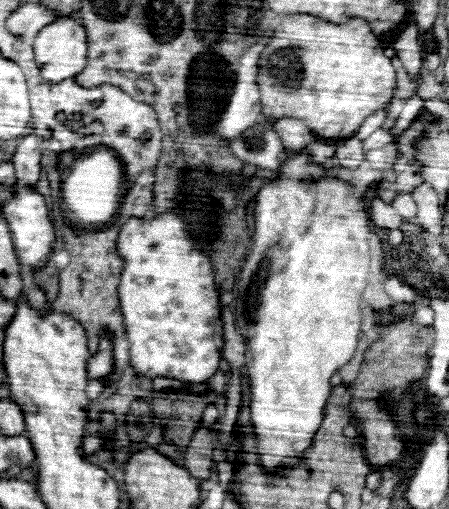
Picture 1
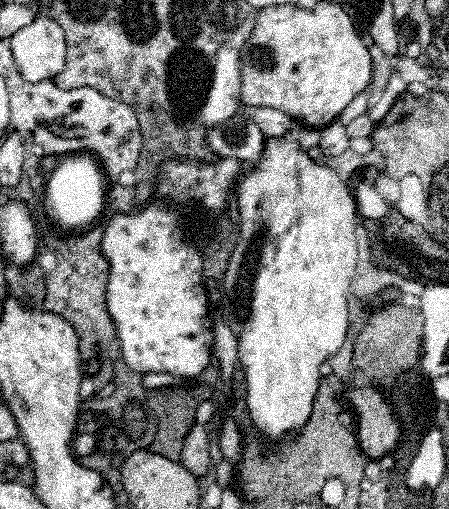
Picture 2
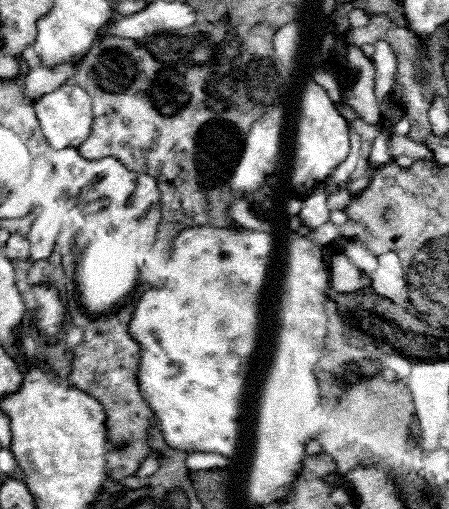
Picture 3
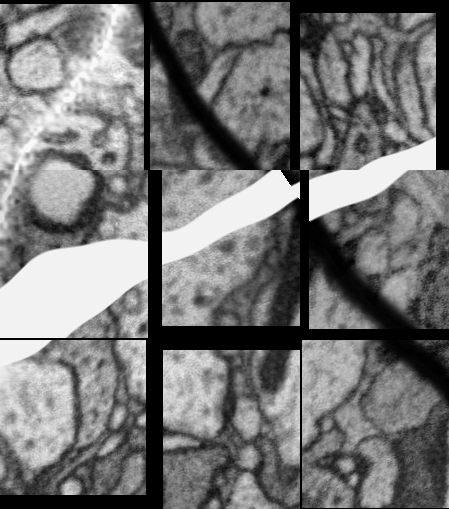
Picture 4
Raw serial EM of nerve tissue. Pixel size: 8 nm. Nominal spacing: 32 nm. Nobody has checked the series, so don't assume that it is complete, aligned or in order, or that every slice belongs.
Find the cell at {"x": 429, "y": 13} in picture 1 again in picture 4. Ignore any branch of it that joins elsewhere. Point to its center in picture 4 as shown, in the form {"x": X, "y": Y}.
{"x": 361, "y": 63}

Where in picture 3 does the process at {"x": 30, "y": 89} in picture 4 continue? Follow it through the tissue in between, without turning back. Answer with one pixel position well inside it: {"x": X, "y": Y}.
{"x": 65, "y": 116}

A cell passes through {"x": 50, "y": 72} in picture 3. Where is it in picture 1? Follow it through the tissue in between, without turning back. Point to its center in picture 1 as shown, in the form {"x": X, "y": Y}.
{"x": 26, "y": 22}

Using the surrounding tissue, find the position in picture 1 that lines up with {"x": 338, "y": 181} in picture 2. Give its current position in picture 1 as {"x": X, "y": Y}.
{"x": 353, "y": 191}

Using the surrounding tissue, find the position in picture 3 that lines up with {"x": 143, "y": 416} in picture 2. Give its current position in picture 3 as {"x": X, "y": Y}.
{"x": 188, "y": 497}

